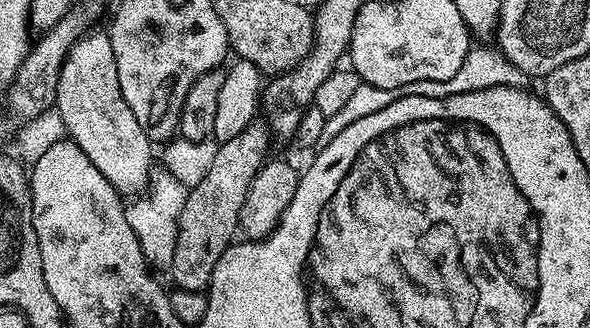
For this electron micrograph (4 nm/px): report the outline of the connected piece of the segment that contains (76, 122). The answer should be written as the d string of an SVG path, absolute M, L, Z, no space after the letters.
M89 32L70 49L59 76L55 108L63 116L66 135L83 148L87 160L107 176L118 192L137 196L148 187L154 173L154 143L135 120L135 112L127 108L119 88L119 72L115 68L115 52L111 52L108 33Z

